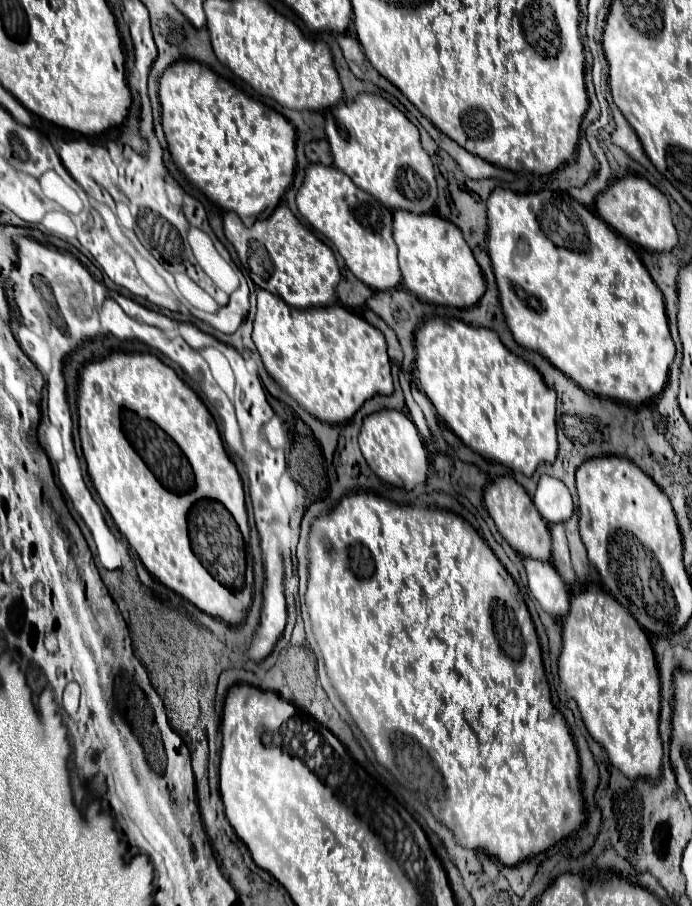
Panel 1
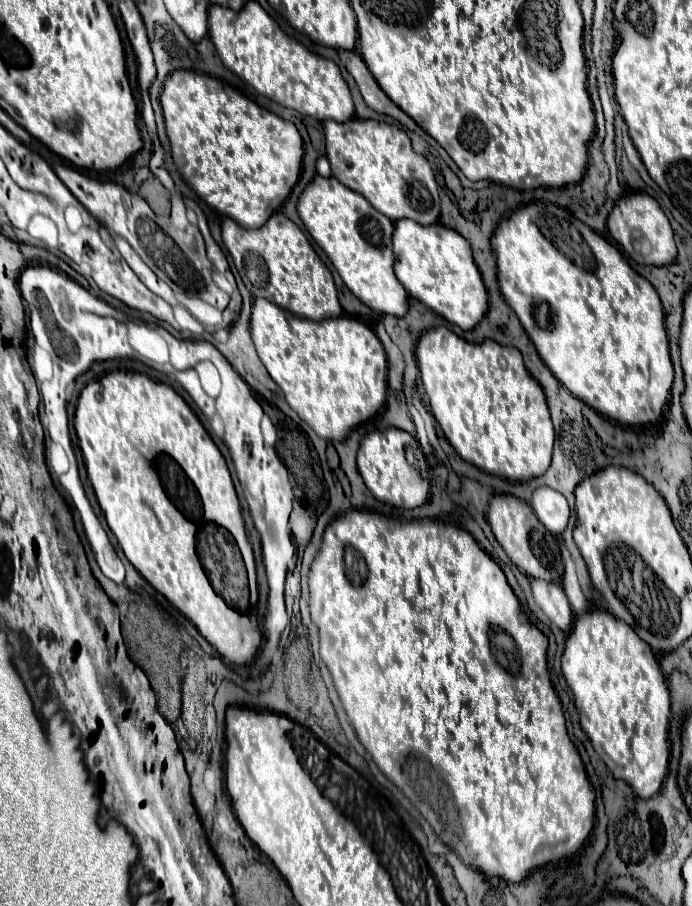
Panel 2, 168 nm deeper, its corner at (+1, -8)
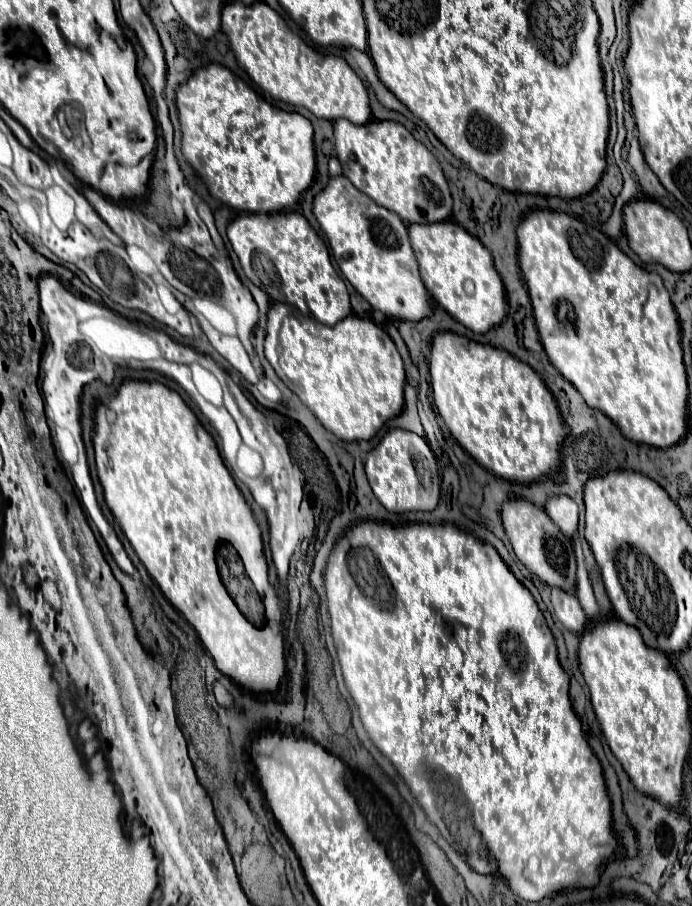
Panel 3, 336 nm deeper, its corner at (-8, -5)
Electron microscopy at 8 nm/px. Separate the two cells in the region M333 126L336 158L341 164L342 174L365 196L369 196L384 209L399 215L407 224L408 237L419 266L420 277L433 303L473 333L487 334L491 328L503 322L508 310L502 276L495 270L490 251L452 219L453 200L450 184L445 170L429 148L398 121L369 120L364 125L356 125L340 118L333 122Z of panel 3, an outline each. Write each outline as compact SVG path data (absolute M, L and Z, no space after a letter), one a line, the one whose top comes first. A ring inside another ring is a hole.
M340 118L333 122L336 158L341 164L342 174L365 196L389 209L404 223L432 224L452 219L452 193L445 170L429 148L418 141L401 123L393 120L369 120L364 125L356 125Z
M453 219L432 224L412 223L407 226L408 237L419 266L421 280L435 305L443 308L448 315L473 333L487 334L491 328L505 320L508 310L502 276L495 270L490 251L475 236L470 235Z

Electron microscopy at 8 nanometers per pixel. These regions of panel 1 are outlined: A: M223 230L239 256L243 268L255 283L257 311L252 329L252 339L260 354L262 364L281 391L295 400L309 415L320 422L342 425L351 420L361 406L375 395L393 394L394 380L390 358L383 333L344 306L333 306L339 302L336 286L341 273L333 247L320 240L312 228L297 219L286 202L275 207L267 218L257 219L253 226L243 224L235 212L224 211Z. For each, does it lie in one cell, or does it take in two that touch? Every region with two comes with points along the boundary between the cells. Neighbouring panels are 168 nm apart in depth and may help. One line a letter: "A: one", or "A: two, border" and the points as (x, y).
A: two, border (256, 288), (261, 287), (271, 291), (295, 308), (332, 306)

